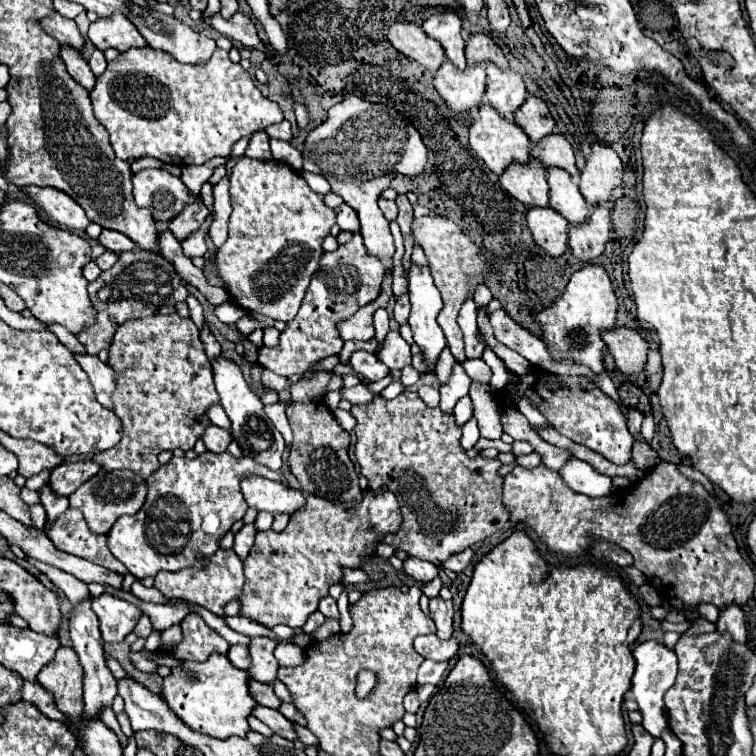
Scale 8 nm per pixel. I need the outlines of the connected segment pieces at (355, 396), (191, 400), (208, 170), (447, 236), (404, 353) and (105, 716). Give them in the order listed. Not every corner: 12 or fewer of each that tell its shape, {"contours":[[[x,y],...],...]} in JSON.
{"contours":[[[364,384],[340,388],[352,404],[368,404],[378,396]],[[192,318],[118,326],[104,470],[192,450],[220,404]],[[226,158],[182,166],[180,180],[190,194],[198,196],[214,168]],[[414,218],[444,300],[438,324],[464,348],[456,322],[466,296],[486,282],[490,254],[452,220]],[[390,330],[378,358],[390,370],[410,366],[410,344]],[[102,710],[100,720],[110,730],[122,738],[122,744],[126,744],[128,738],[122,734],[116,714],[112,710]]]}

